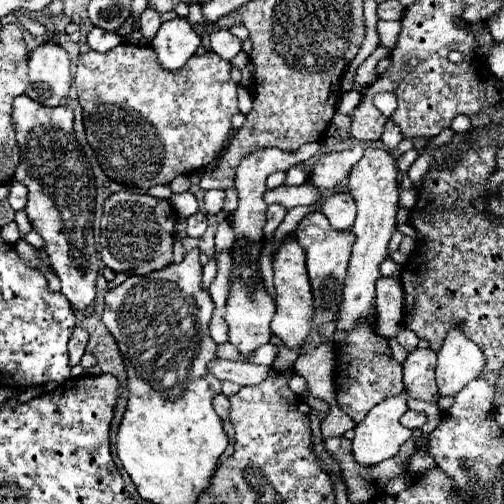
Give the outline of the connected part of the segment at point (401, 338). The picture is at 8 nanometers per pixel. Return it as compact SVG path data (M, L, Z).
M402 328L398 332L398 344L406 350L406 352L412 352L416 346L418 346L418 336L414 336L414 332L408 332L408 328Z

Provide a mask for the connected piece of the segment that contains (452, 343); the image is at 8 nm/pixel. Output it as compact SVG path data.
M452 328L438 352L436 384L438 396L456 396L470 380L478 378L484 368L484 354L472 344L460 328Z

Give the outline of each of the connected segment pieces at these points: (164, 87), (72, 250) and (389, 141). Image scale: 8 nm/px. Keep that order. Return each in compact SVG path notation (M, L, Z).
M118 44L106 54L88 50L78 56L76 90L84 108L84 128L90 146L102 170L116 182L148 190L158 184L170 184L176 176L190 176L194 170L208 166L224 148L230 134L230 118L238 112L236 82L230 78L230 62L220 56L192 56L182 70L168 72L158 64L156 52L150 46Z
M16 96L12 122L16 128L16 138L20 146L20 164L16 168L14 178L20 180L28 188L28 206L26 212L34 230L46 240L46 252L52 262L52 270L62 282L62 294L70 300L72 308L84 310L92 304L96 296L96 276L98 276L98 260L94 248L94 232L92 232L92 216L94 216L94 198L96 198L96 180L90 168L80 142L74 132L74 114L70 106L40 106L28 96Z
M386 124L386 130L384 130L384 134L382 134L382 144L392 150L392 148L398 146L400 140L402 140L402 136L396 132L396 126L394 126L394 124Z

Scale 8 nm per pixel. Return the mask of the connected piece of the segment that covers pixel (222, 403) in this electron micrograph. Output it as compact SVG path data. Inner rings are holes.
M216 394L216 396L212 398L212 404L214 404L214 410L220 414L220 418L228 418L230 400L228 400L224 394Z

